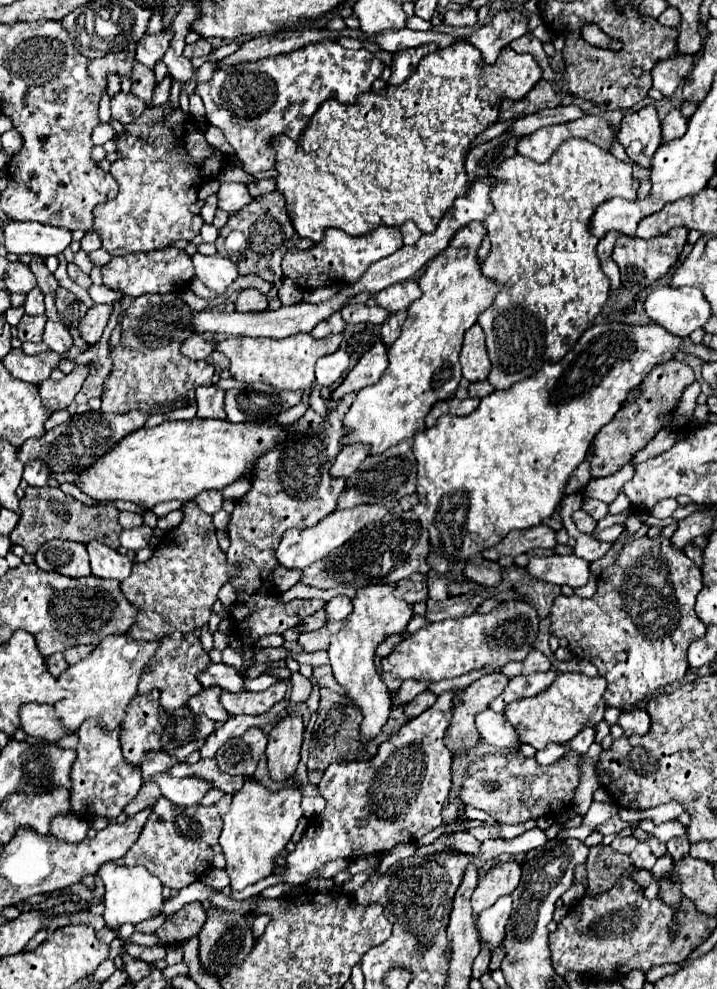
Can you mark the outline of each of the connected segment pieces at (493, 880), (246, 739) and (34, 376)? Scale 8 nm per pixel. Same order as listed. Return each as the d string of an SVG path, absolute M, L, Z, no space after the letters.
M500 862L480 878L472 894L472 910L478 916L482 910L490 908L500 896L514 892L520 882L520 864L518 862Z
M248 728L246 734L220 746L216 762L222 772L232 776L252 776L262 752L266 750L266 736L260 728Z
M76 346L70 348L66 354L40 352L40 354L34 354L34 356L26 356L20 348L16 348L16 350L10 350L2 362L4 362L6 370L14 374L14 378L30 382L34 386L40 386L50 376L50 372L54 368L58 368L60 360L62 358L70 358L72 360L74 352L78 352Z

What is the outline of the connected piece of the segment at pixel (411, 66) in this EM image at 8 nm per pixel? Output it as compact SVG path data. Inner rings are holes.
M426 44L426 46L418 46L418 48L408 48L400 50L393 55L391 65L391 76L387 81L387 85L400 85L407 80L416 69L420 62L420 58L424 54L434 52L438 46L436 44Z

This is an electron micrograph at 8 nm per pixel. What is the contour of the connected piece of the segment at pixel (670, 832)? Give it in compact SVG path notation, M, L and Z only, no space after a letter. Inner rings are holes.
M678 818L668 820L668 822L662 822L662 824L654 824L652 820L642 820L642 822L640 822L640 828L652 832L652 834L654 834L656 838L660 838L664 844L666 844L670 838L684 834L684 826L678 822Z

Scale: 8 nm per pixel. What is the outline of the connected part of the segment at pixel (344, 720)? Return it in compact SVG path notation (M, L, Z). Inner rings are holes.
M320 688L320 710L318 710L318 720L316 720L316 734L314 734L312 744L310 744L308 770L326 770L334 762L374 758L378 752L378 746L382 742L386 742L394 732L398 732L398 728L402 724L410 722L410 718L404 714L404 706L394 702L392 710L390 710L390 718L380 732L380 738L374 738L370 744L360 742L360 722L362 722L362 714L358 712L358 708L354 706L354 702L348 696L332 692L328 688Z

